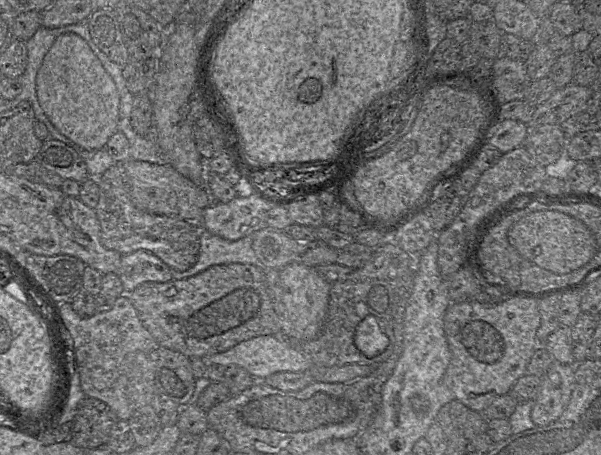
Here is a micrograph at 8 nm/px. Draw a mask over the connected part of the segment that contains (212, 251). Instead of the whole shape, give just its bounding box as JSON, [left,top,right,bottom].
[173,229,260,280]

